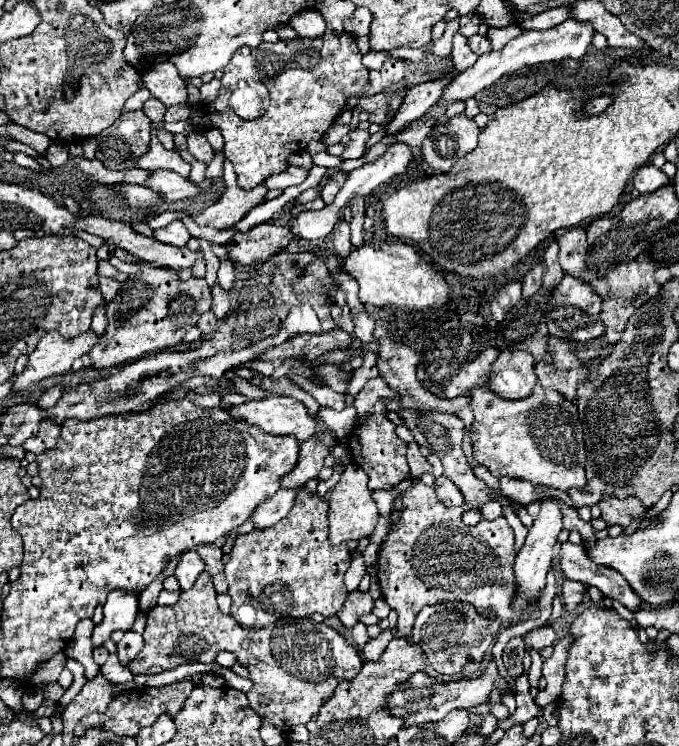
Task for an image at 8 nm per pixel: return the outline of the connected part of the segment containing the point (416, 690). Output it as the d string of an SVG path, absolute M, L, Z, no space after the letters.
M489 662L487 672L483 672L479 678L475 680L457 680L457 682L449 682L449 684L441 684L433 678L429 678L425 672L415 672L409 680L405 680L403 684L399 684L395 688L395 692L391 694L391 700L385 704L385 708L403 720L403 726L409 728L413 724L421 726L427 722L439 722L443 720L451 710L459 710L459 708L475 708L479 704L485 704L489 700L491 688L497 686L501 692L509 690L509 684L499 676L495 662Z

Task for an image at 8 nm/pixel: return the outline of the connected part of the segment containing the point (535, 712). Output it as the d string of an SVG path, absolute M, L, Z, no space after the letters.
M521 674L517 678L517 694L515 694L515 698L517 698L515 714L511 718L507 718L507 724L499 722L499 726L503 730L509 730L513 724L525 724L527 720L539 716L539 706L533 702L533 698L529 694L529 680L527 680L525 674Z

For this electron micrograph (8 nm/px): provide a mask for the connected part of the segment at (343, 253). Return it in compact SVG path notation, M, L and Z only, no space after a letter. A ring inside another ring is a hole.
M345 220L339 222L333 232L333 246L337 252L337 260L343 262L343 258L347 258L351 252L351 232L349 232L349 224Z

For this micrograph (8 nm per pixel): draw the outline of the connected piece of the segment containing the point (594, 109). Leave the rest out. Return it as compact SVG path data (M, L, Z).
M607 94L595 96L595 98L591 98L591 100L585 104L585 110L583 110L583 112L587 112L587 114L599 114L599 112L603 112L609 104L611 104L611 96L607 96Z

